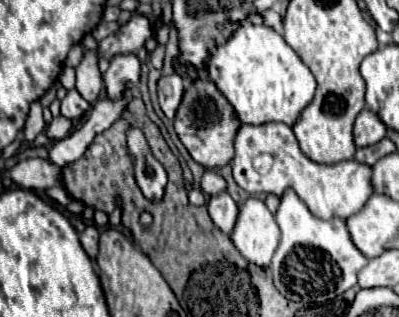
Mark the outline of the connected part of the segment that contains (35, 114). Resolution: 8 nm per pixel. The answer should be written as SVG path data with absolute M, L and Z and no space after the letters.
M36 101L36 103L32 103L32 107L30 107L30 113L28 113L28 119L26 119L26 123L24 123L22 135L24 135L26 141L32 143L32 141L36 139L36 135L44 131L44 127L46 127L46 123L44 123L44 119L42 119L42 105Z

